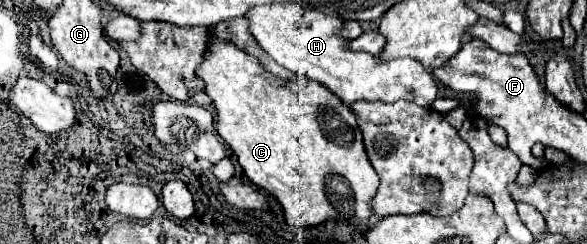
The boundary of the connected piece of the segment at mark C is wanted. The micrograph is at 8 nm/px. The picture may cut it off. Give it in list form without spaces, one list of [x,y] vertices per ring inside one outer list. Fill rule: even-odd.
[[[213,37],[205,49],[203,63],[197,67],[197,77],[205,81],[205,91],[217,109],[217,133],[237,155],[245,175],[255,185],[277,197],[285,209],[289,225],[309,227],[327,219],[343,219],[367,225],[367,219],[373,215],[369,201],[379,187],[379,177],[363,149],[363,137],[353,111],[341,103],[337,95],[317,81],[307,81],[307,85],[301,85],[297,81],[273,77],[269,71],[265,71],[265,67],[261,67],[257,59],[253,59],[253,55],[241,51],[237,45],[229,43],[229,39],[217,37]],[[335,175],[345,179],[345,191],[329,189],[329,181]]]

